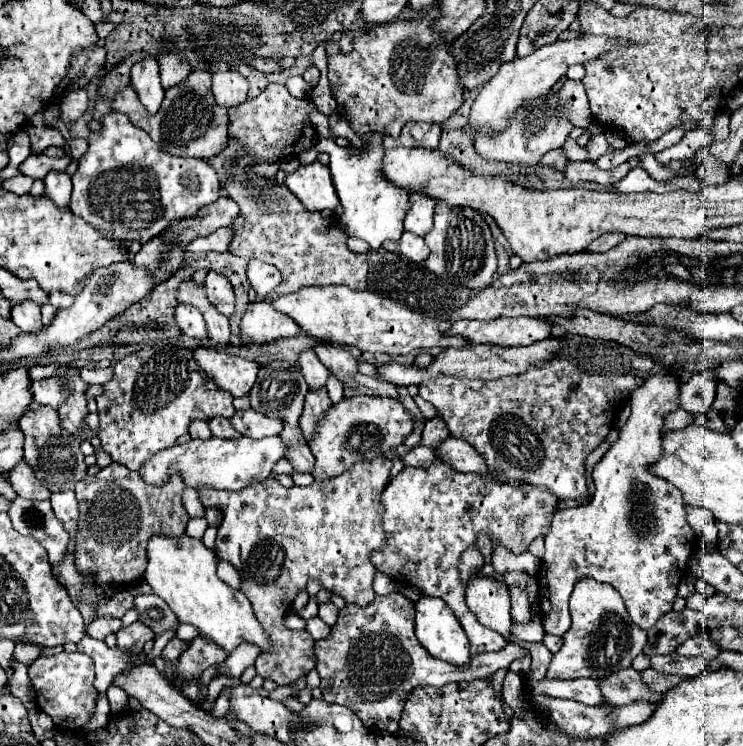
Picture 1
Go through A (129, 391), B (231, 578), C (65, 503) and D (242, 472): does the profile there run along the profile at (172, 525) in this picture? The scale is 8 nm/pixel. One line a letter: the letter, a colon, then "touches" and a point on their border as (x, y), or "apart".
A: touches (125, 466)
B: apart
C: touches (78, 520)
D: touches (164, 483)

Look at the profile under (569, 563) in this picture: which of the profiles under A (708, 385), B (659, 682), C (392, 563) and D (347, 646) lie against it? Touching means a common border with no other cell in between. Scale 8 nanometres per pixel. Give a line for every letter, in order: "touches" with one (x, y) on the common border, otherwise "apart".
A: touches (679, 395)
B: apart
C: touches (550, 523)
D: apart

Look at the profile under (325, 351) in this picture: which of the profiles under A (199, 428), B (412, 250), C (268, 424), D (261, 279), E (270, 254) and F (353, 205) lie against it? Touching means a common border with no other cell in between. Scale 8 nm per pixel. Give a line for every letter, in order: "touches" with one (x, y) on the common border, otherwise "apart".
A: apart
B: apart
C: apart
D: apart
E: apart
F: apart

